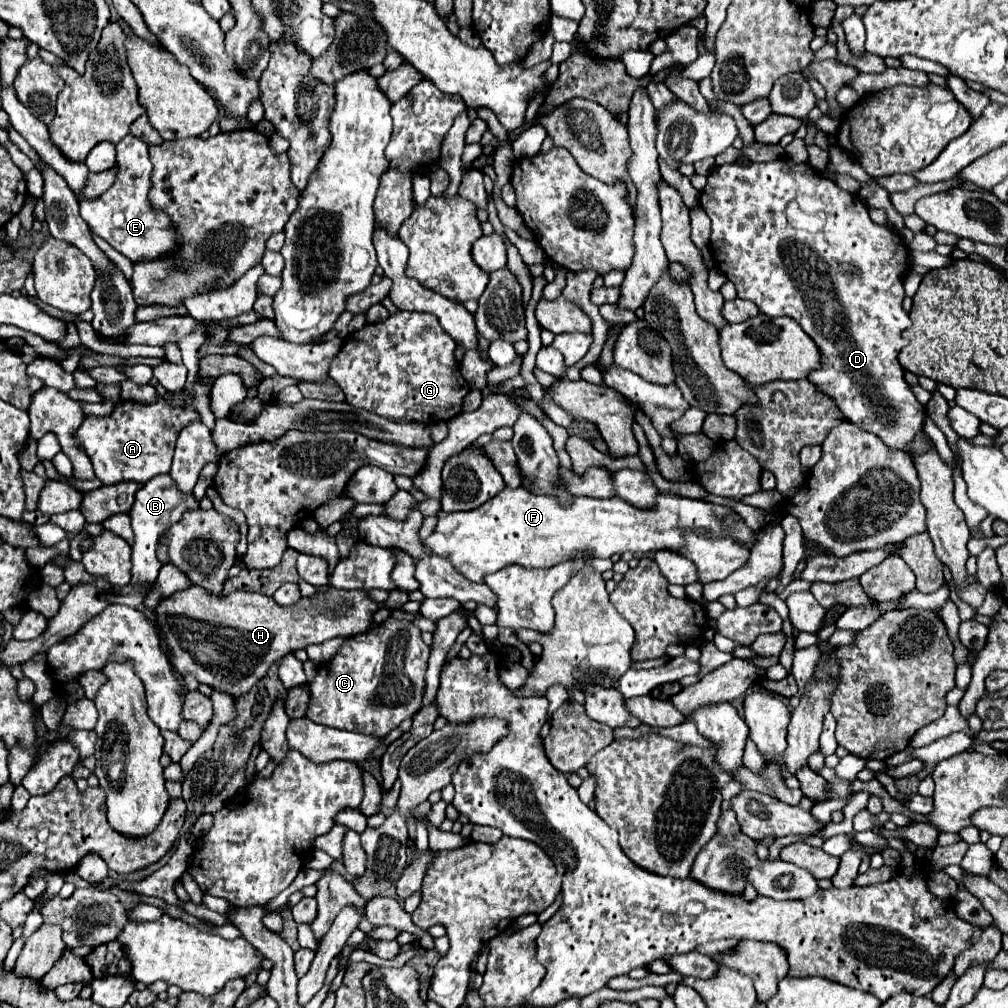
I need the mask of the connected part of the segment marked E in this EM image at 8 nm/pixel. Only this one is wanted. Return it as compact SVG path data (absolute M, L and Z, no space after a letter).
M129 134L117 144L117 180L113 186L95 200L79 202L81 218L87 222L89 230L107 240L117 252L121 252L135 264L143 260L165 258L183 244L183 236L177 232L171 216L151 206L151 170L153 164L149 160L147 144Z

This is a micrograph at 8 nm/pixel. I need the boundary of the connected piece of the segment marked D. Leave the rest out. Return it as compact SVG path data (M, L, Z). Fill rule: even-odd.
M781 158L781 160L775 160L775 162L767 162L767 164L751 162L747 166L725 164L725 166L713 168L711 174L707 176L705 190L701 190L701 194L699 194L699 206L711 218L709 248L711 248L715 266L729 278L729 282L735 284L737 296L757 304L761 314L767 314L767 316L789 316L789 318L797 320L797 324L803 328L803 332L809 334L811 340L815 342L815 346L819 348L819 354L823 356L823 364L815 372L811 372L811 376L807 376L807 380L811 384L815 384L815 388L819 388L819 392L823 392L825 396L831 396L831 400L835 400L837 408L843 412L843 416L851 424L863 428L865 432L871 432L871 434L879 436L883 440L883 444L887 444L893 450L905 450L907 454L913 454L911 442L915 440L915 436L925 434L923 432L925 408L913 396L911 386L903 378L905 370L901 368L901 364L897 360L897 354L899 354L899 350L905 344L903 338L901 338L901 332L911 324L909 314L903 310L903 298L905 298L903 274L909 268L909 246L903 242L903 238L897 232L887 230L887 226L875 224L869 218L867 206L863 204L863 200L859 200L859 196L841 190L829 178L823 178L811 164L795 164L791 158Z

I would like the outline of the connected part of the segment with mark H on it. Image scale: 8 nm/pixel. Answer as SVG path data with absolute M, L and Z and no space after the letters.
M191 586L159 602L155 614L171 648L171 662L181 674L191 672L201 684L241 696L283 656L309 644L367 632L377 610L379 604L363 590L317 590L315 596L301 598L295 608L285 608L259 592L237 590L229 596L209 596L203 588Z

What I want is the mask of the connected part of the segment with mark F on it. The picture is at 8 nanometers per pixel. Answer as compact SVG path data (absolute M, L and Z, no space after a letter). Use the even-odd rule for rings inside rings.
M505 486L497 496L485 502L481 508L439 516L437 528L425 540L425 546L429 546L437 556L447 558L455 566L455 570L463 574L467 580L483 582L487 574L493 574L511 564L519 564L523 568L547 568L571 556L579 556L579 552L583 550L591 550L597 558L611 558L613 554L623 554L623 552L647 554L661 548L679 548L683 544L685 530L693 530L693 532L701 532L701 534L709 534L711 538L717 538L721 534L717 516L725 516L725 514L735 514L735 512L723 506L709 504L709 502L691 500L683 496L671 496L671 494L659 494L657 506L653 510L639 510L631 506L629 502L621 500L619 496L605 498L605 500L577 496L569 508L563 508L557 504L555 498L535 496L523 488L513 490Z

